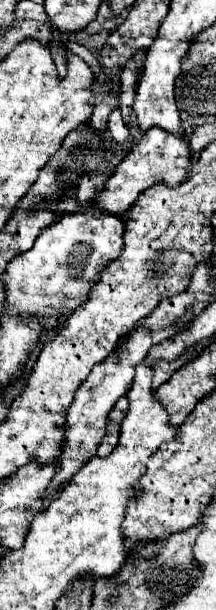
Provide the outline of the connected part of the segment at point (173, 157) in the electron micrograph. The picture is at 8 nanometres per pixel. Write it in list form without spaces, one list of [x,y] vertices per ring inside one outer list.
[[[157,126],[149,128],[145,132],[143,140],[137,142],[131,148],[129,156],[117,166],[115,174],[109,178],[103,192],[95,198],[97,208],[119,216],[127,208],[131,208],[135,204],[137,196],[143,190],[147,190],[149,186],[153,186],[157,182],[165,182],[167,186],[179,186],[181,182],[185,182],[185,178],[191,176],[191,166],[193,166],[193,154],[191,154],[187,134],[171,134],[167,130],[159,130]]]

